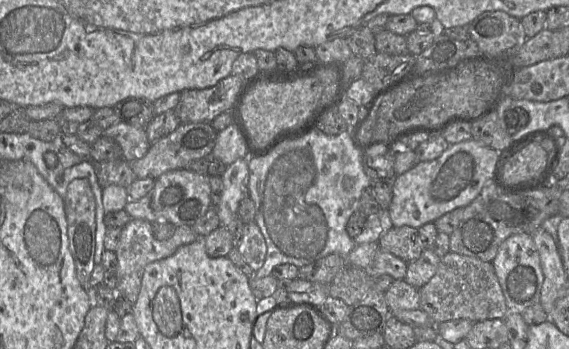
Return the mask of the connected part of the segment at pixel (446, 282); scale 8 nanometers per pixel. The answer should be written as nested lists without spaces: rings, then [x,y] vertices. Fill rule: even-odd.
[[[452,251],[441,258],[435,275],[419,288],[419,300],[420,309],[424,310],[435,324],[456,319],[469,319],[473,322],[486,319],[503,319],[510,312],[493,263]]]

